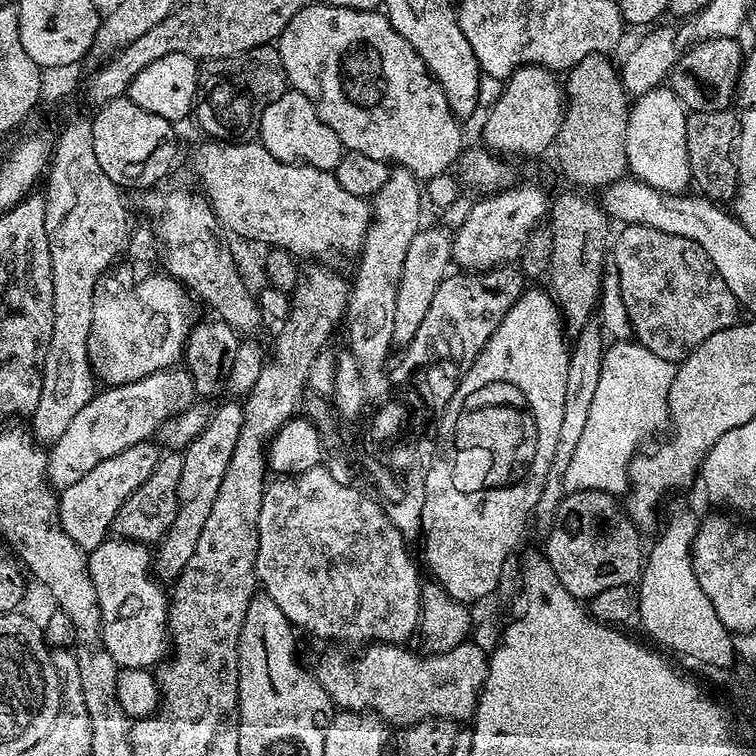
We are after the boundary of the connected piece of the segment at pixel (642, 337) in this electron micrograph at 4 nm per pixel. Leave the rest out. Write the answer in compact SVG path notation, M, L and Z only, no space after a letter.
M630 224L619 229L621 232L615 235L612 244L612 263L619 270L619 286L622 287L623 305L626 306L628 320L631 322L633 329L633 337L637 343L643 345L644 348L650 350L651 353L657 354L663 360L668 360L673 364L684 360L694 349L701 345L711 335L716 334L719 330L731 328L739 319L740 307L737 300L733 296L733 292L726 286L725 279L722 274L718 273L718 268L714 266L714 262L706 255L706 250L702 249L696 242L691 242L688 238L681 238L678 235L665 234L660 230L654 230L650 226L642 226L641 224Z

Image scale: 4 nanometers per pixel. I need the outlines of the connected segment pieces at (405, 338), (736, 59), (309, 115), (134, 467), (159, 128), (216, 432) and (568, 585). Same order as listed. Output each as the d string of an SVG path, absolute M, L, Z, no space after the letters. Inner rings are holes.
M424 226L418 234L414 234L410 248L406 251L405 265L402 266L401 280L397 286L393 345L406 346L414 338L414 334L418 334L418 326L422 326L422 318L426 318L426 310L430 310L434 290L438 290L444 277L449 275L450 265L453 263L452 239L448 229L443 226L436 226L436 228Z
M733 37L710 38L693 43L676 61L670 73L670 87L689 113L722 112L733 107L740 77L742 51Z
M295 90L284 92L278 102L270 102L270 106L266 106L260 116L259 132L259 143L264 145L267 152L274 154L274 158L309 164L327 172L335 170L346 151L338 134L334 134L334 130L330 130L330 126L318 118L318 110L314 110L310 98Z
M144 440L141 444L122 450L122 454L114 454L114 458L106 458L106 462L98 462L90 474L78 478L74 486L66 486L59 493L60 524L73 542L80 548L91 550L103 540L109 539L110 529L122 502L154 474L154 466L162 458L162 452L152 440Z
M127 95L99 105L95 112L96 116L91 117L94 126L94 154L110 182L114 182L122 190L129 190L128 188L152 190L159 185L156 184L159 180L167 178L168 171L176 164L177 125L173 121L162 118L162 114L150 114L150 110L142 110L142 106L128 99Z
M239 403L224 404L217 412L213 411L209 415L208 425L202 430L202 434L183 449L184 461L182 478L178 481L176 517L154 548L154 575L157 580L176 581L186 562L190 562L194 546L198 546L198 538L202 535L202 526L206 526L206 518L210 518L214 498L218 498L218 486L222 486L222 478L226 478L230 454L234 454L234 446L238 446L238 434L242 434L243 421L244 409Z
M569 492L557 506L548 532L548 545L542 548L547 556L554 574L558 574L558 582L577 598L591 598L602 594L602 590L610 590L610 586L622 586L639 581L642 569L642 552L640 556L641 529L633 524L621 501L609 492Z

